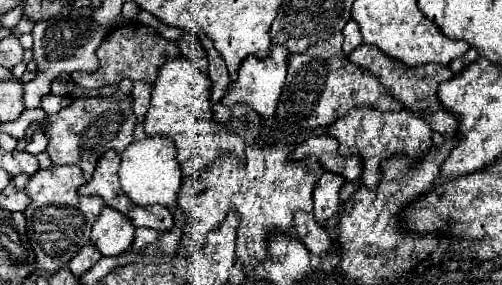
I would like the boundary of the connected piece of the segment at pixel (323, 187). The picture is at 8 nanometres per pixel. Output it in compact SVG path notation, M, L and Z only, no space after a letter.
M326 171L314 189L314 217L318 223L328 221L340 211L340 189L346 183L344 177Z

